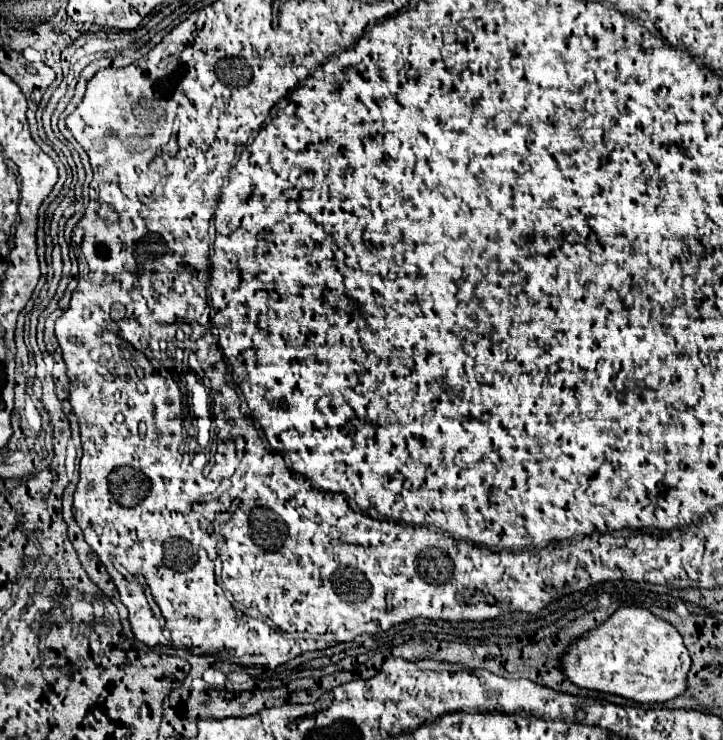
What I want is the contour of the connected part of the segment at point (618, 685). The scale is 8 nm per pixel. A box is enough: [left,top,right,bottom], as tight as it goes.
[564,606,690,704]

